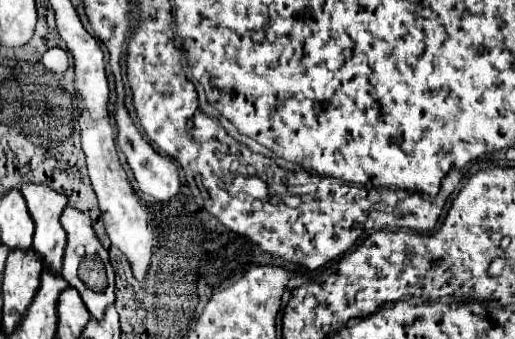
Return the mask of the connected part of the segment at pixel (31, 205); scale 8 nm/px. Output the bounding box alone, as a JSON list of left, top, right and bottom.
[21,184,67,274]

